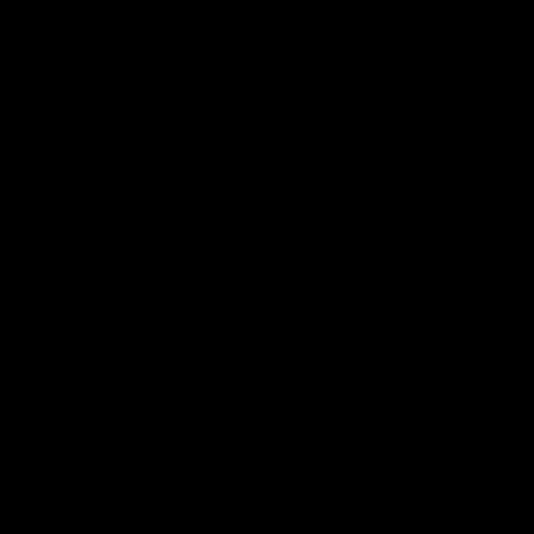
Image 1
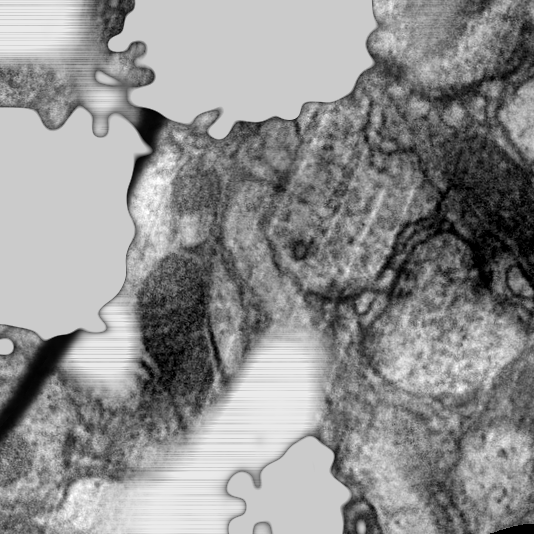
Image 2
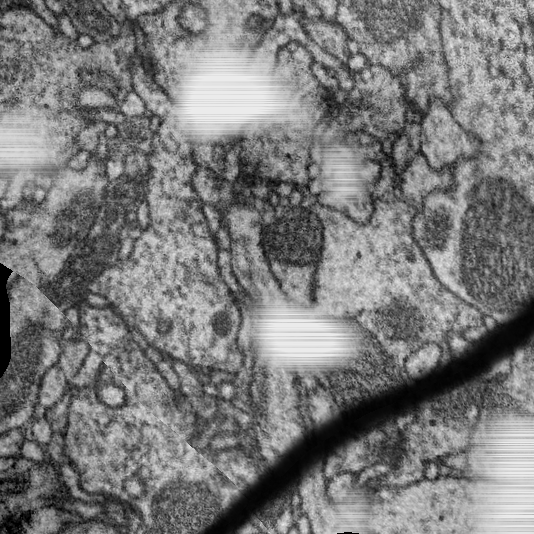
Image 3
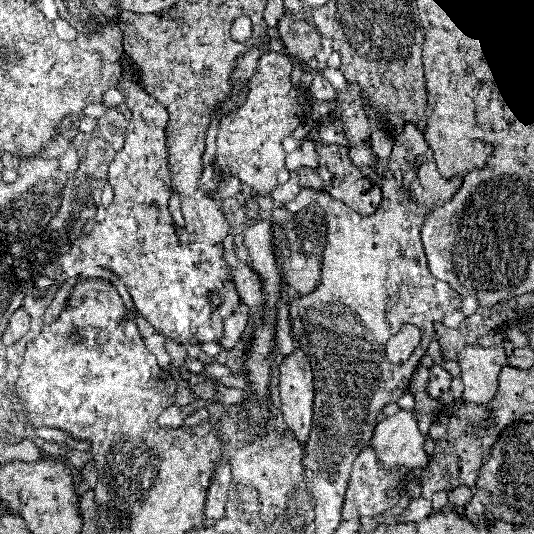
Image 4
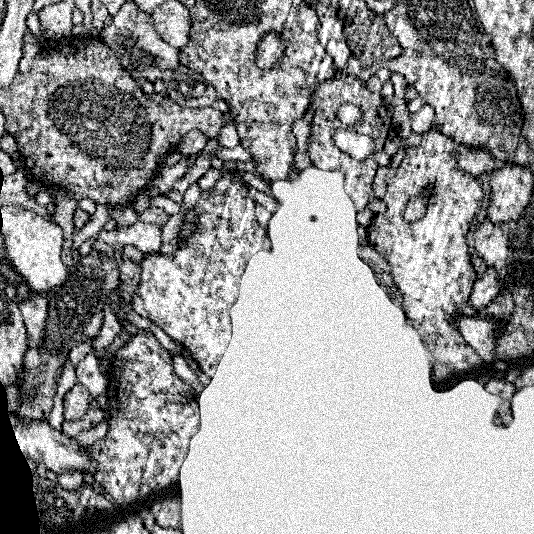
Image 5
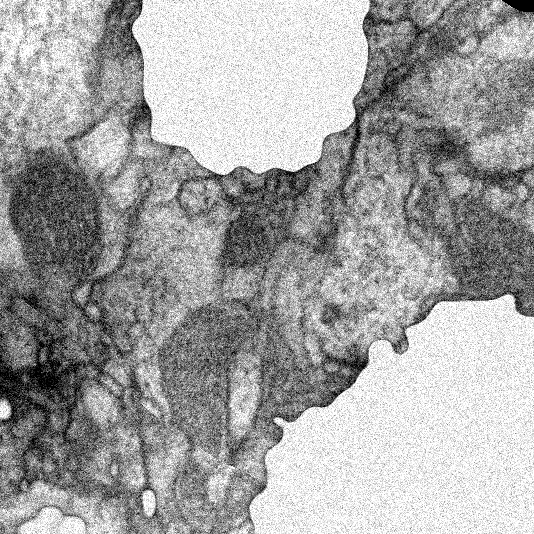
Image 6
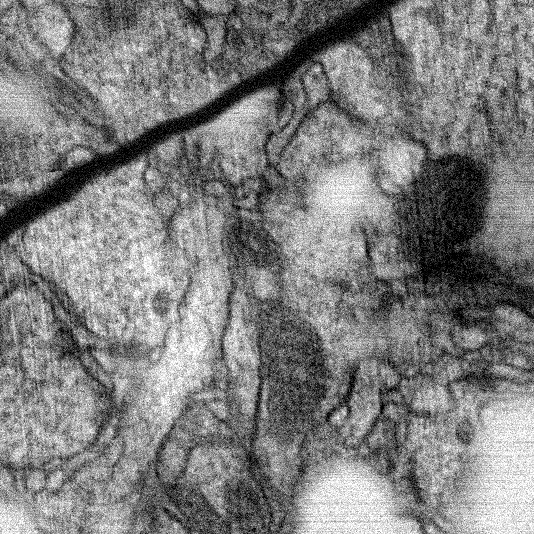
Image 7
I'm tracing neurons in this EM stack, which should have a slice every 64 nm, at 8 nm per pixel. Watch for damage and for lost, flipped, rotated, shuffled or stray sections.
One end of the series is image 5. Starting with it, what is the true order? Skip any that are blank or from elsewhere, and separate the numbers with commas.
5, 7, 2, 6, 4, 3

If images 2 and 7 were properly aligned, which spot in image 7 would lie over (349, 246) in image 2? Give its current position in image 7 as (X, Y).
(112, 302)

